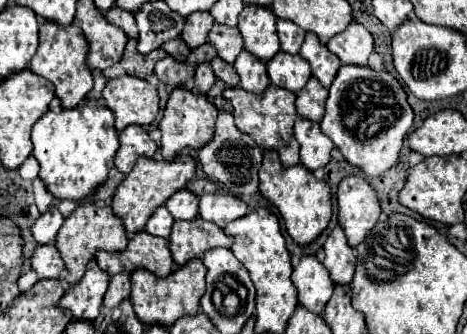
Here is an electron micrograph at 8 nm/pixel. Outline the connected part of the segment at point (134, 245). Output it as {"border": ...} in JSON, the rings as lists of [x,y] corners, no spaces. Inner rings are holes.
{"border":[[[140,231],[130,237],[128,247],[120,253],[96,253],[96,263],[110,277],[122,271],[132,273],[136,269],[148,269],[158,277],[168,277],[174,269],[174,261],[168,249],[168,241]]]}

